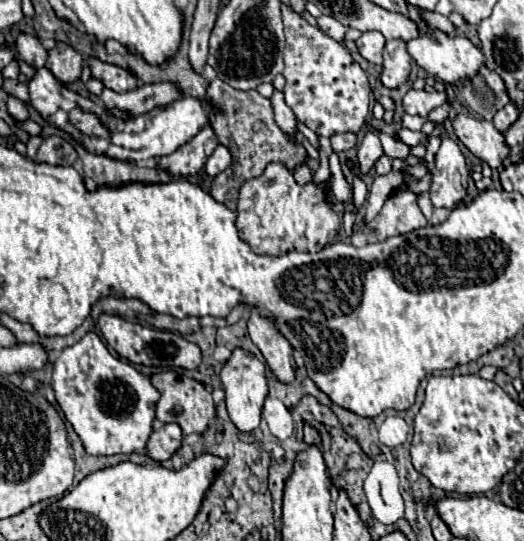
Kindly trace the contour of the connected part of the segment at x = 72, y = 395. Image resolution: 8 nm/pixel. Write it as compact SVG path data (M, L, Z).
M95 331L87 333L79 343L61 351L53 363L53 391L65 419L73 425L77 435L83 441L83 447L89 455L115 455L115 453L133 453L135 449L143 451L145 443L153 431L155 405L159 401L159 391L151 385L149 377L141 375L127 361L113 357L105 343Z

